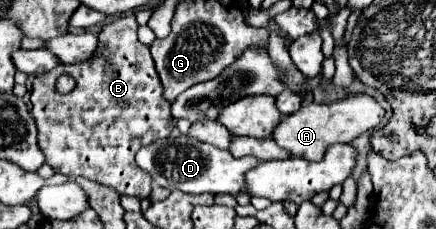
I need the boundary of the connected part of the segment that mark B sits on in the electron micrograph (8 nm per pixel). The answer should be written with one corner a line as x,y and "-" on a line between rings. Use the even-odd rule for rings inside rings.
118,17
102,27
98,33
98,49
92,59
78,63
74,67
54,67
44,75
36,75
32,81
32,115
38,125
38,143
46,155
46,163
58,173
68,177
86,177
100,185
116,189
120,195
134,195
146,199
152,189
152,179
136,167
134,155
140,147
152,143
152,139
164,139
172,131
174,117
170,113
170,103
162,95
162,85
152,63
150,49
142,45
136,37
136,21
132,17
-
60,75
70,75
76,87
60,95
56,93
56,79

